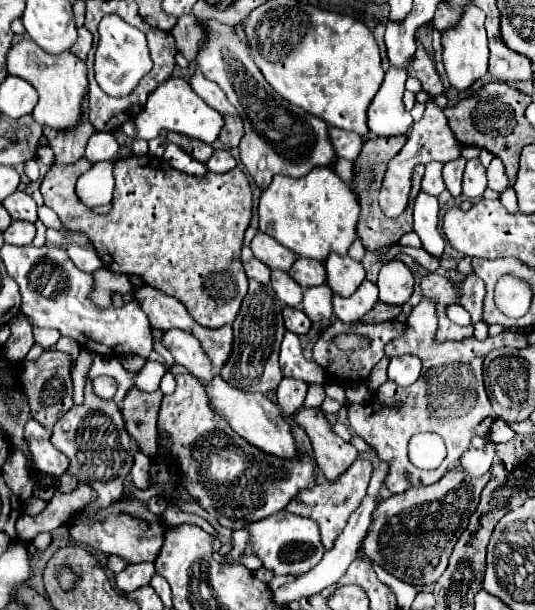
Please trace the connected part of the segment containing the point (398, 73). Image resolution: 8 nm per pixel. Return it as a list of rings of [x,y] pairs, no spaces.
[[[413,58],[407,66],[389,66],[385,72],[385,80],[375,94],[371,106],[369,106],[369,130],[373,136],[405,136],[413,124],[411,114],[403,106],[403,92],[405,92],[405,80],[407,70],[413,64]]]

